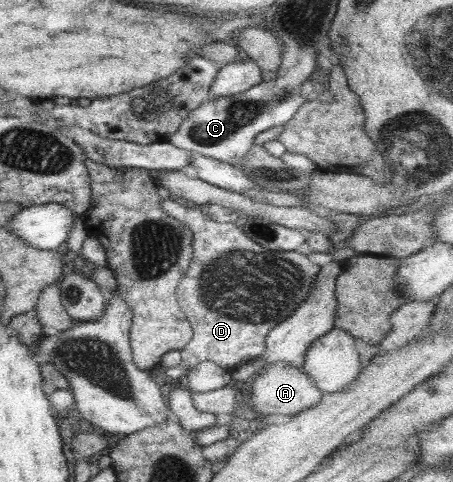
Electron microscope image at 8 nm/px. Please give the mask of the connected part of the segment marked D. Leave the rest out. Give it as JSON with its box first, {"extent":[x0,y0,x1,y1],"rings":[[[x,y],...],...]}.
{"extent":[161,199,319,369],"rings":[[[175,199],[161,200],[161,209],[187,226],[191,232],[191,261],[184,277],[175,287],[179,309],[192,329],[191,339],[180,350],[180,366],[190,369],[197,363],[213,361],[217,367],[227,369],[258,357],[265,350],[265,338],[269,329],[285,321],[285,317],[289,317],[293,309],[301,305],[301,301],[305,301],[319,266],[309,262],[305,255],[295,251],[270,250],[261,247],[257,242],[251,241],[238,224],[213,221],[198,208],[190,205],[181,206],[175,202]]]}

